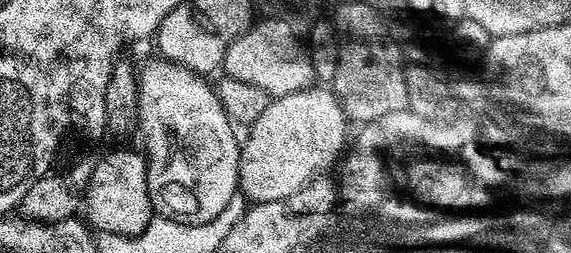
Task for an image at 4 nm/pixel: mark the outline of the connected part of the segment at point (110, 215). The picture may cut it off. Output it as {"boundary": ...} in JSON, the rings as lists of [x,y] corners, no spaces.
{"boundary":[[[110,151],[99,158],[86,186],[84,215],[91,228],[108,235],[141,235],[150,226],[152,208],[146,180],[145,154],[134,151]]]}

